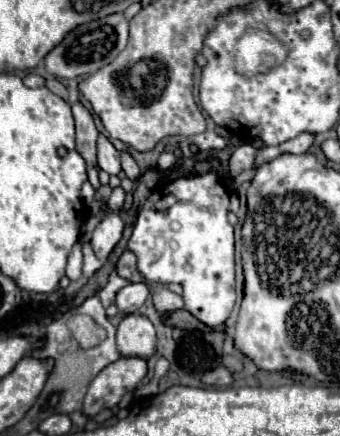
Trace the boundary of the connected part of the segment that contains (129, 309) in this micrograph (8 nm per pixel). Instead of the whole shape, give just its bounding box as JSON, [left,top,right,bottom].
[116,283,148,315]

